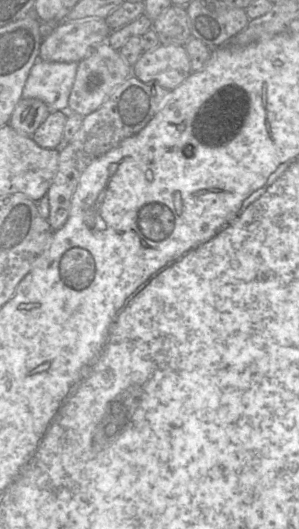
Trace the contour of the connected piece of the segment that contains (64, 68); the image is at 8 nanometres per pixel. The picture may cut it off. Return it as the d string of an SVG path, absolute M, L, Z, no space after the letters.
M38 59L32 66L29 76L26 80L25 86L22 92L23 99L35 98L44 102L49 108L50 112L52 111L68 111L68 99L69 95L75 80L76 72L78 68L77 62L44 62L41 59Z

